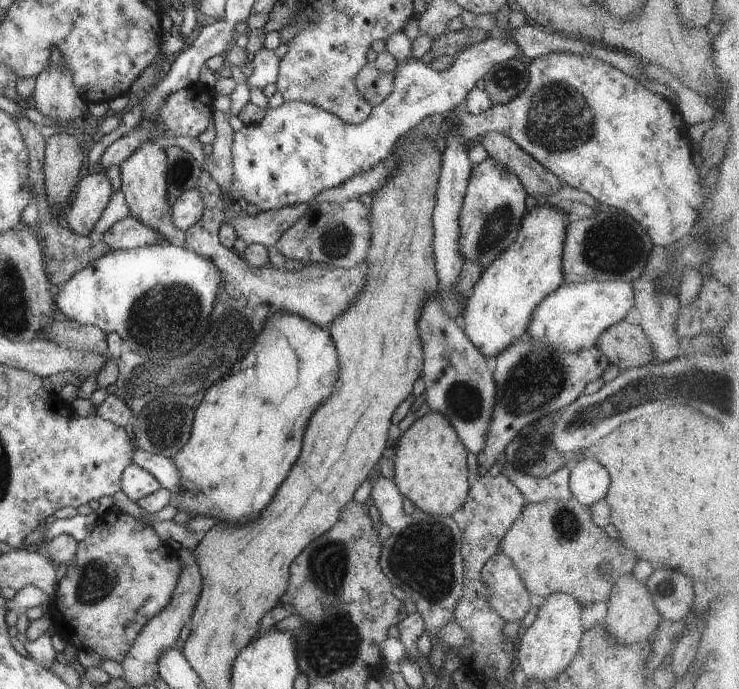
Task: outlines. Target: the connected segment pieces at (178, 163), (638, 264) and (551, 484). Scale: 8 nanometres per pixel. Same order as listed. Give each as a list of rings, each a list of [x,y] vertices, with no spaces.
[[[182,148],[165,149],[167,155],[167,202],[172,207],[187,191],[197,189],[203,166]]]
[[[601,207],[591,218],[573,218],[566,229],[562,268],[566,283],[620,281],[631,283],[642,276],[653,242],[639,222],[624,211]]]
[[[507,462],[502,469],[504,474],[514,483],[514,486],[524,494],[526,503],[546,502],[546,500],[568,500],[574,497],[570,490],[570,472],[567,467],[561,467],[546,478],[534,478]]]

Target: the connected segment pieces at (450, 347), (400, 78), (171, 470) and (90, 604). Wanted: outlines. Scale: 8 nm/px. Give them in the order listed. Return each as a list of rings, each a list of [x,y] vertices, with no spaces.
[[[438,293],[429,295],[425,303],[425,308],[421,312],[421,320],[419,321],[419,332],[425,355],[423,375],[421,377],[426,383],[424,393],[426,394],[428,407],[430,407],[431,411],[442,414],[450,422],[458,439],[468,452],[478,455],[486,446],[486,432],[488,432],[488,424],[492,420],[492,412],[494,412],[494,405],[496,404],[496,387],[493,374],[486,364],[487,358],[472,345],[472,342],[458,327],[455,320],[449,318],[443,312]]]
[[[400,30],[386,40],[386,51],[397,59],[398,70],[394,76],[392,93],[376,107],[361,124],[344,123],[334,114],[309,103],[285,101],[278,108],[267,109],[260,123],[242,126],[234,130],[231,156],[233,161],[233,179],[228,195],[233,202],[240,198],[254,204],[260,211],[279,210],[287,205],[302,205],[316,199],[324,190],[341,186],[358,174],[369,172],[374,166],[389,158],[394,152],[395,143],[424,118],[439,113],[448,114],[458,106],[464,106],[468,94],[475,88],[478,80],[492,70],[493,66],[505,60],[516,58],[521,49],[512,38],[487,38],[456,56],[456,61],[448,70],[437,72],[420,59],[411,56],[411,39]]]
[[[138,449],[134,452],[132,461],[148,470],[160,482],[161,487],[177,494],[180,476],[172,459]]]
[[[114,509],[102,516],[85,540],[78,542],[76,555],[67,566],[48,611],[56,634],[70,638],[76,648],[92,650],[102,659],[120,664],[144,626],[172,601],[183,572],[178,552],[166,546],[153,527]]]

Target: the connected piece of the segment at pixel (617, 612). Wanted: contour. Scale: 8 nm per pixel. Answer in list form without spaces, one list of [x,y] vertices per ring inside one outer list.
[[[632,575],[622,576],[613,584],[608,601],[608,616],[602,624],[608,630],[608,634],[612,634],[616,642],[620,642],[620,646],[646,641],[662,622],[662,616],[652,600],[652,594],[648,592],[648,586]]]

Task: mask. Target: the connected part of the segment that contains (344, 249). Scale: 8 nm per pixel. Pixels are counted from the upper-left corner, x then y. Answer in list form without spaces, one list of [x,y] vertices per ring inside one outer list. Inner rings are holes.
[[[353,199],[344,203],[323,201],[310,206],[301,218],[282,234],[275,246],[286,258],[300,260],[303,264],[318,262],[324,266],[349,270],[365,260],[370,240],[369,208],[359,199]]]

